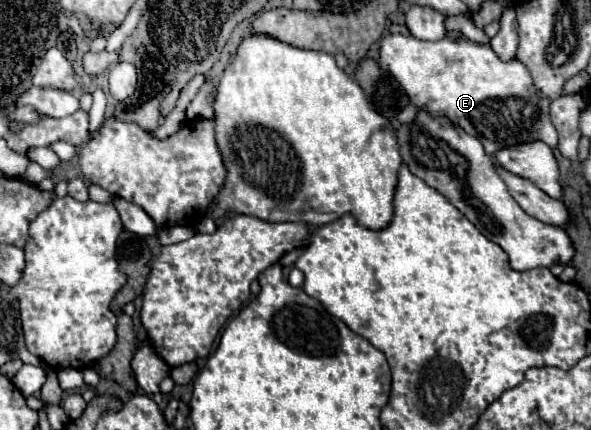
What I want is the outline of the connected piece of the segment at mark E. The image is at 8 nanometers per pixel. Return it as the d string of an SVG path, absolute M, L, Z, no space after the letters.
M390 34L380 40L380 66L398 80L414 106L430 112L432 116L448 116L452 124L458 124L470 136L478 138L488 154L536 140L542 140L550 148L558 146L558 130L550 120L550 100L536 90L530 70L518 58L504 62L490 48L490 44L478 44L466 38L454 40L450 36L436 42L426 42L412 36Z

